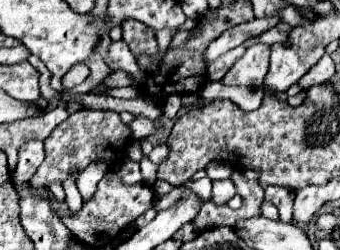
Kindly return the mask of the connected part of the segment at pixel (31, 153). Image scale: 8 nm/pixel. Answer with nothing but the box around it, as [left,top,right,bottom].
[17,141,43,181]

